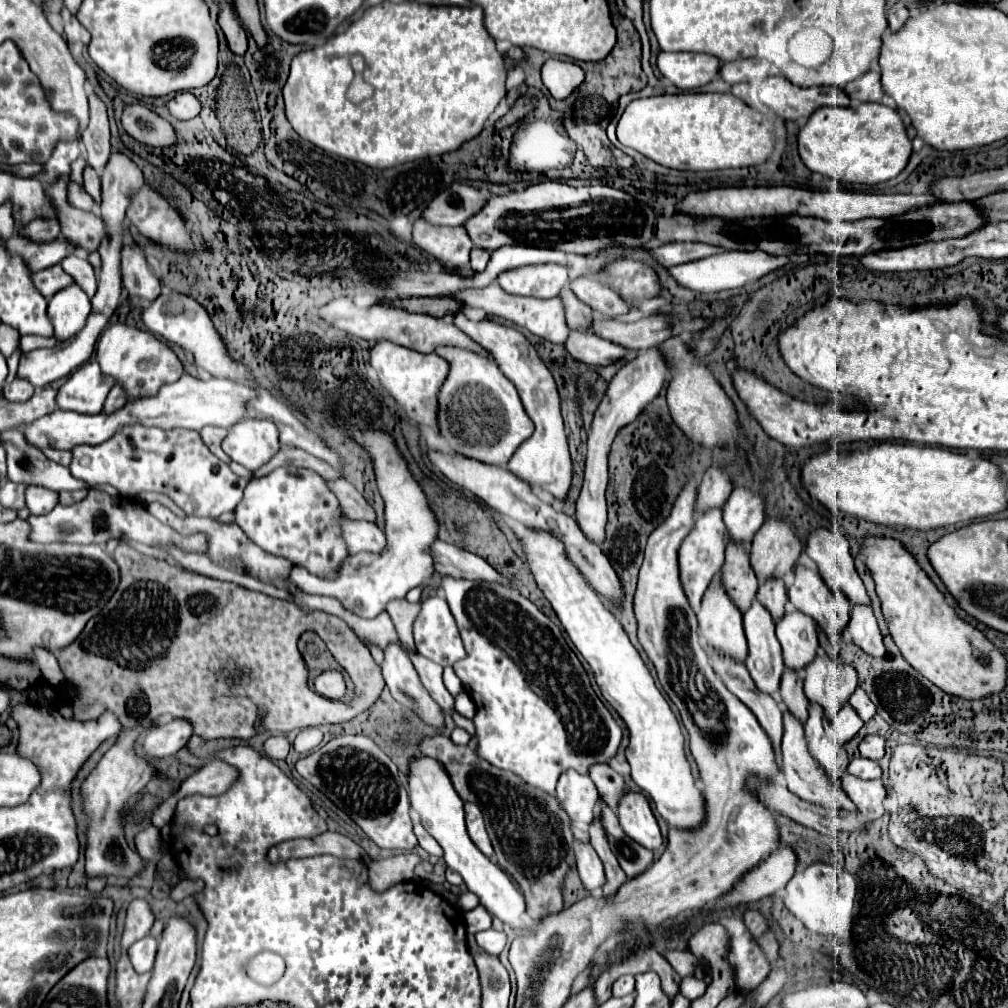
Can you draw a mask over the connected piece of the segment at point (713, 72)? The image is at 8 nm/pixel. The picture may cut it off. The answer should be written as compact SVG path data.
M660 53L660 73L678 89L696 89L718 77L720 59L704 53Z

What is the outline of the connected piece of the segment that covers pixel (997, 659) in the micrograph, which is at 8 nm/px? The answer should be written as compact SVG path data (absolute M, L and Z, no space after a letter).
M864 537L860 555L876 583L876 593L882 603L890 635L902 657L918 673L942 691L964 699L980 699L1004 689L1004 655L976 627L956 615L944 593L932 583L926 571L922 571L918 561L898 539Z

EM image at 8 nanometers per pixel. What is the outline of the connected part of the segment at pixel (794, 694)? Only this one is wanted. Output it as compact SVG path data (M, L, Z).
M786 669L786 673L782 675L780 693L782 693L782 701L786 709L804 723L808 717L808 699L804 697L804 681L800 671Z

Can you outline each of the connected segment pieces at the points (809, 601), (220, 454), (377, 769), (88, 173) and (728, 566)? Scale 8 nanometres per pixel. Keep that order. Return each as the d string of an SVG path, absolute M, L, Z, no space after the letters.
M800 563L796 565L794 583L788 589L788 599L792 601L792 605L798 611L810 615L830 635L830 639L834 643L838 643L838 639L844 633L844 627L850 619L850 601L842 593L836 593L836 591L828 589L828 585L824 585L824 579L820 577L820 573L816 569L810 569L810 567L800 565Z
M204 427L202 431L200 431L200 437L202 437L202 441L208 445L208 449L218 457L218 459L222 459L222 461L230 461L230 457L222 451L222 447L220 447L220 443L222 443L222 439L226 437L226 429L222 429L222 427Z
M364 735L334 737L318 751L296 763L296 771L318 791L338 805L348 817L380 847L392 851L412 851L418 841L408 815L410 801L402 775L390 757Z
M88 165L84 167L84 189L86 189L86 193L90 193L96 199L96 203L100 203L100 179L98 179L96 171Z
M730 543L726 547L726 561L720 569L722 583L742 613L750 609L750 603L758 591L758 579L748 561L748 553L750 543Z

